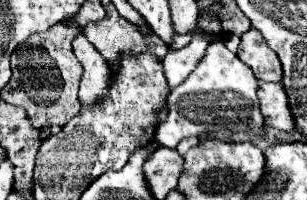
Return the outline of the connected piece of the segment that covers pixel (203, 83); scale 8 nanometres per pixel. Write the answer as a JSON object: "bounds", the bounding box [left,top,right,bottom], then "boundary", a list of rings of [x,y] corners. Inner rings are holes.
{"bounds":[156,42,264,148],"boundary":[[[210,42],[206,56],[200,60],[196,70],[168,94],[168,116],[156,130],[158,146],[176,148],[184,138],[214,136],[214,130],[250,130],[256,134],[264,126],[256,90],[258,80],[252,76],[252,70],[242,64],[224,42]]]}

